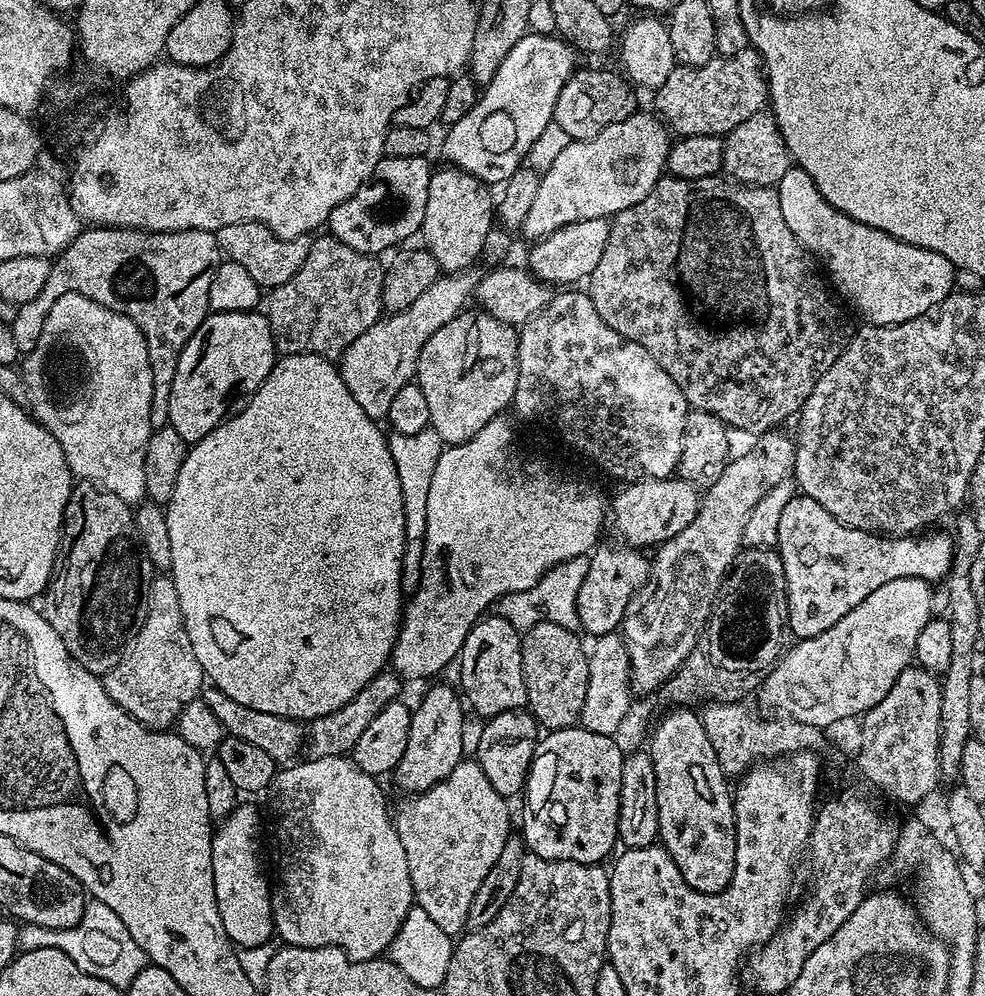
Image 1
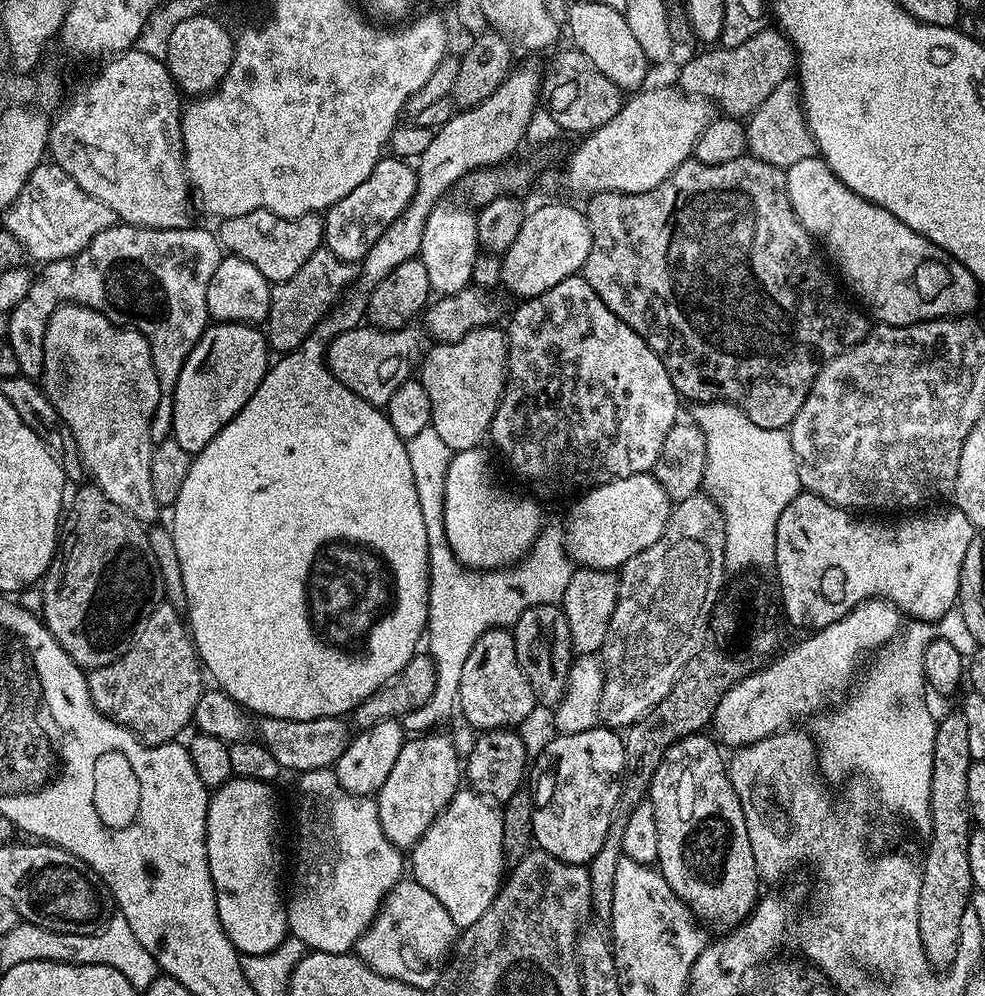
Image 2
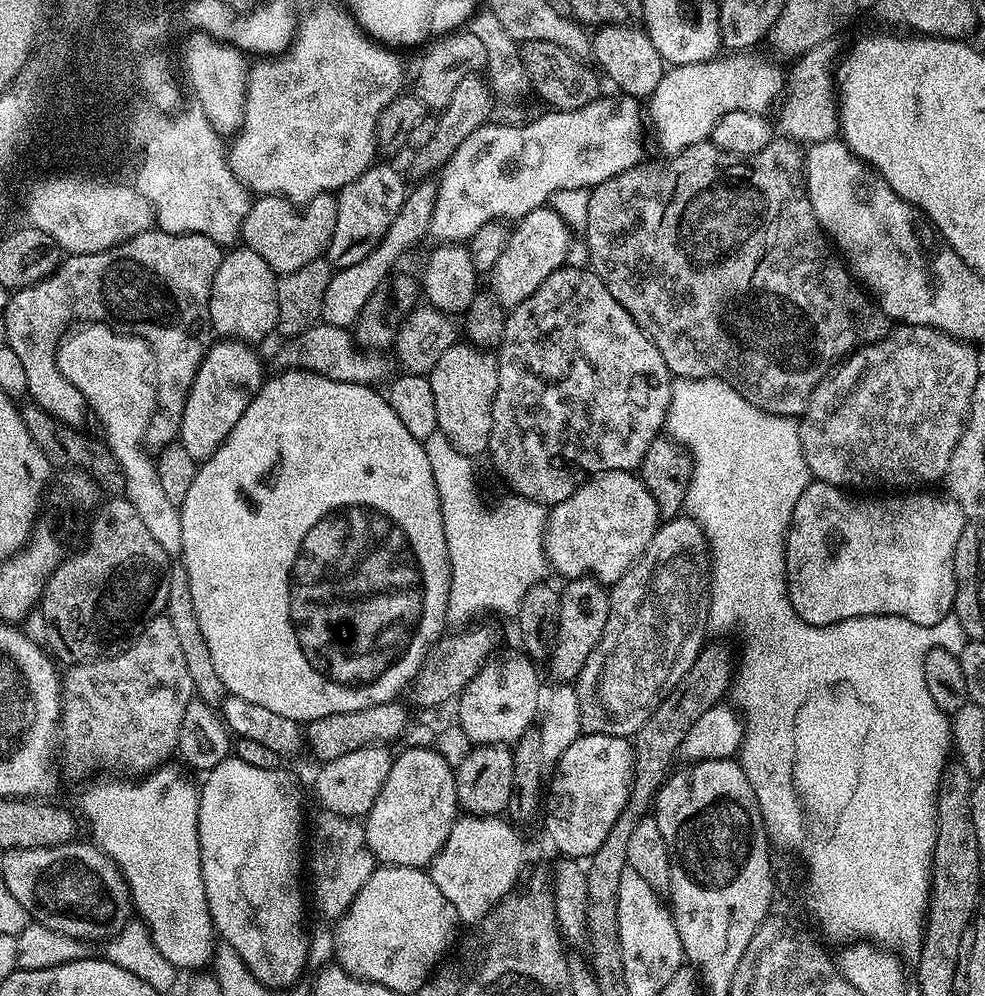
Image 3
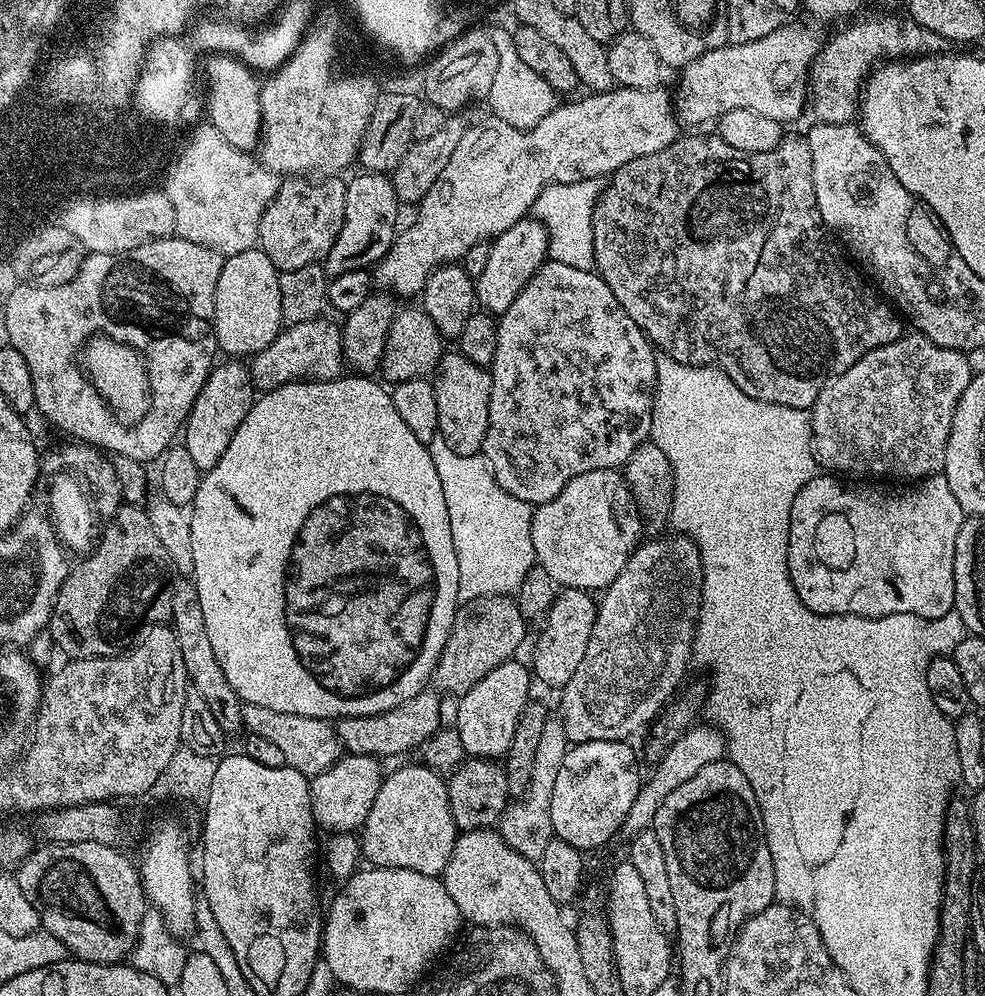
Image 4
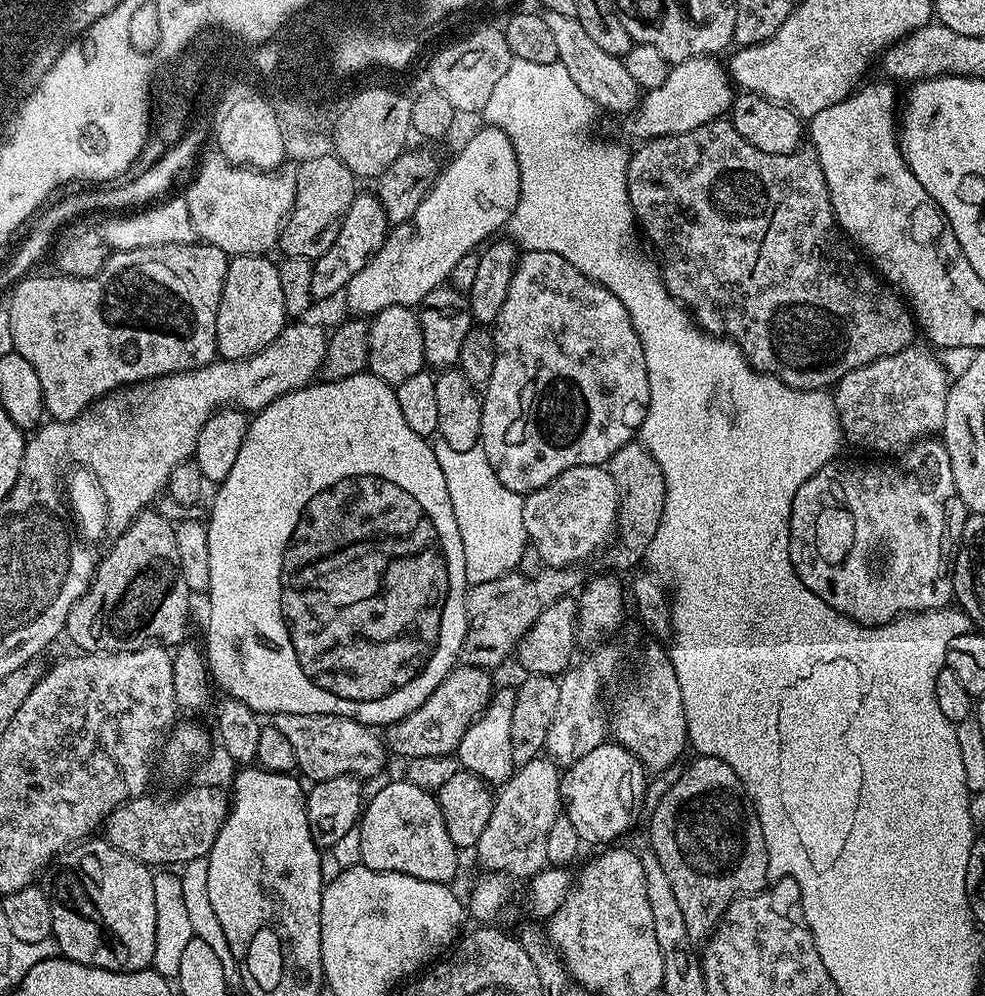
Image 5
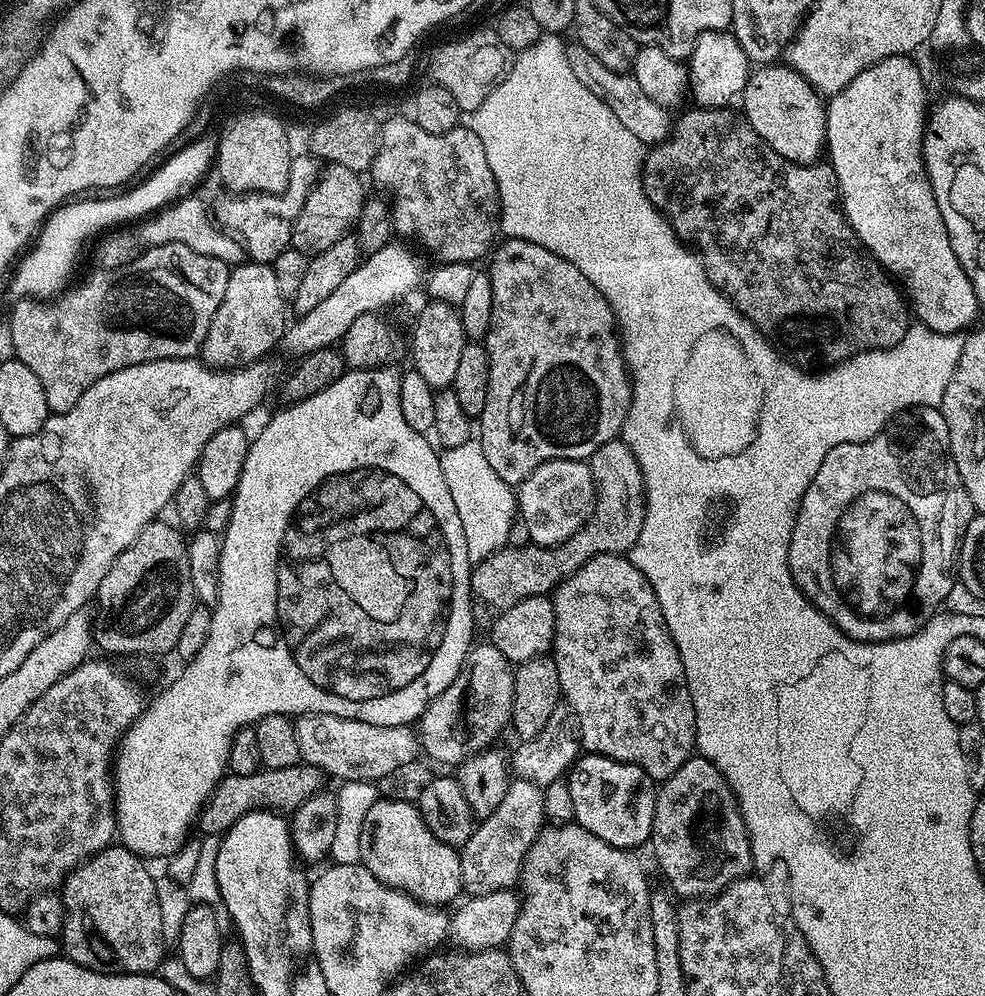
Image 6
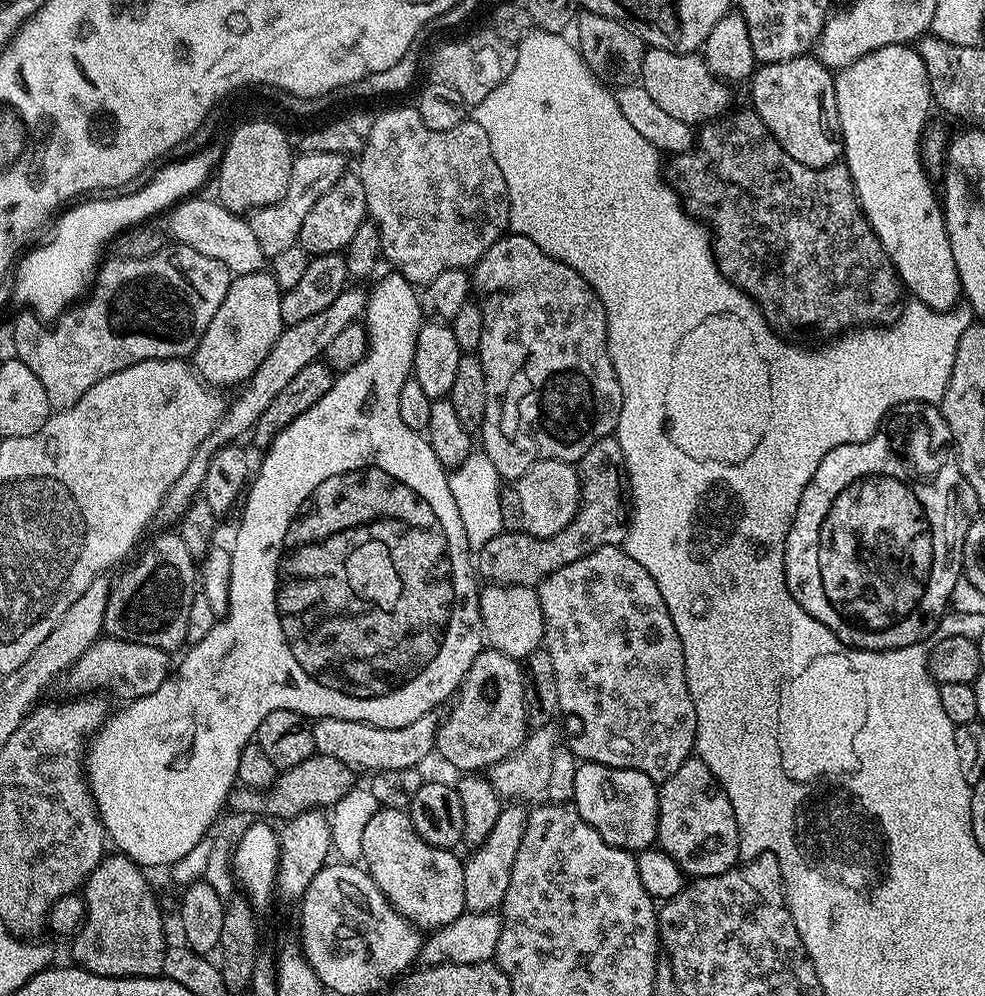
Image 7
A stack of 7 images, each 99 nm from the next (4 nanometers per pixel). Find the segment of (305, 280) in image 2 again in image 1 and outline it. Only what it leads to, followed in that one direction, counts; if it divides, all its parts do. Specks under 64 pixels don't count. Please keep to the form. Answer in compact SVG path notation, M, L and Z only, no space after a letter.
M331 234L320 235L312 240L310 254L298 274L267 293L266 315L280 356L313 352L336 362L354 338L366 334L382 318L386 268L375 255L350 250L346 242L338 242Z

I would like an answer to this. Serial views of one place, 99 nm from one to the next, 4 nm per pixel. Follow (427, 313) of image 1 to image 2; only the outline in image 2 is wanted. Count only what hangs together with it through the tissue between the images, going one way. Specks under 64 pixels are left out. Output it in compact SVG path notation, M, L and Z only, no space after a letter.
M349 326L344 331L335 333L331 337L332 345L330 343L327 345L328 369L332 371L334 378L338 378L338 382L342 382L342 386L346 386L351 392L358 394L358 398L370 402L373 406L386 406L390 402L394 390L398 390L398 386L402 386L402 382L406 382L417 371L418 361L422 356L420 340L410 329L411 327L405 326L396 328L392 332L381 332L379 328L371 326Z

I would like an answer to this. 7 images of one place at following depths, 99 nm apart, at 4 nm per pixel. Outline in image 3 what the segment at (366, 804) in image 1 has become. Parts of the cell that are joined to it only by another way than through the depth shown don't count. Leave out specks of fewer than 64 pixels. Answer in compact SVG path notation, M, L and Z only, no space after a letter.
M327 810L321 811L321 816L316 820L316 829L312 832L312 857L307 857L306 860L306 872L312 875L312 896L310 892L310 900L316 903L316 908L318 911L321 912L320 916L323 917L325 921L329 922L336 922L339 921L342 916L344 916L345 912L349 907L351 907L352 903L354 902L356 895L364 886L366 886L366 882L369 878L371 878L373 872L376 871L378 867L378 861L375 856L373 856L372 851L368 849L368 842L366 840L366 834L364 833L364 826L363 823L359 819L350 817L350 816L343 816L338 812L329 812Z

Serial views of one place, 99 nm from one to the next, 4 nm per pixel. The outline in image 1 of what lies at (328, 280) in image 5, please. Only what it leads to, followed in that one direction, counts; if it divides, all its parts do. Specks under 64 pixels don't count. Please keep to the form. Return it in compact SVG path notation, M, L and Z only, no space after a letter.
M385 156L378 162L374 174L367 182L358 186L358 190L354 190L354 194L350 194L350 198L346 198L346 202L334 206L326 225L327 231L336 236L338 242L346 242L346 246L350 246L350 250L369 254L381 254L380 252L386 251L387 248L395 249L408 242L403 242L403 240L410 239L415 232L417 235L424 226L426 198L430 194L430 178L434 171L433 165L428 165L428 162L423 156L418 158Z

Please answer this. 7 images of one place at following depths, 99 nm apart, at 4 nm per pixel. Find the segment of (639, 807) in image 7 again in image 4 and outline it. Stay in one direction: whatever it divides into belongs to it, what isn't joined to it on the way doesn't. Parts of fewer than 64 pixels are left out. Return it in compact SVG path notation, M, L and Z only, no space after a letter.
M603 740L569 747L554 782L554 794L550 794L550 822L555 839L581 850L600 848L617 839L642 783L642 772L640 776L630 745L623 740Z

